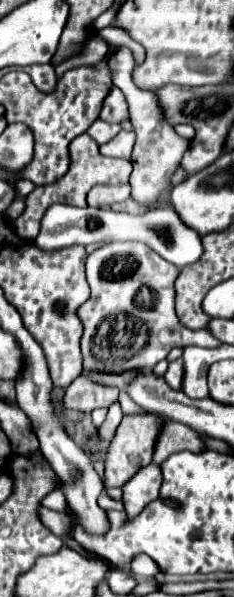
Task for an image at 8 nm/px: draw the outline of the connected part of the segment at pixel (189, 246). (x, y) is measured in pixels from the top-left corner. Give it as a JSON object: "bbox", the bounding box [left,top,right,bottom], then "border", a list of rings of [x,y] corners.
{"bbox":[34,202,202,268],"border":[[[56,202],[46,210],[40,232],[34,238],[34,244],[40,250],[52,252],[52,250],[62,250],[66,246],[76,246],[76,244],[88,246],[88,244],[106,244],[106,242],[114,242],[114,240],[140,240],[140,242],[152,246],[152,250],[156,250],[162,258],[166,258],[168,262],[172,262],[178,268],[196,262],[202,254],[200,236],[192,228],[184,226],[180,222],[178,214],[170,206],[154,208],[144,214],[130,216],[130,214],[122,214],[122,212],[102,210],[102,208],[90,208],[90,206],[76,208],[76,206]]]}

